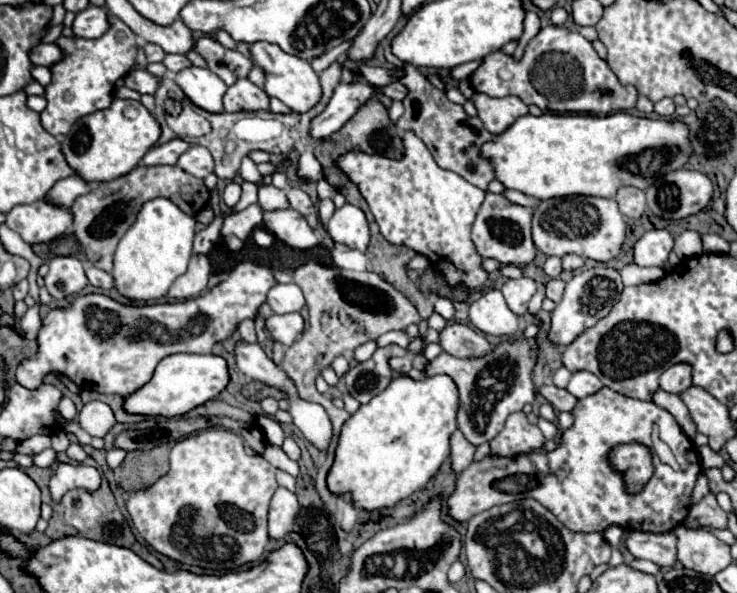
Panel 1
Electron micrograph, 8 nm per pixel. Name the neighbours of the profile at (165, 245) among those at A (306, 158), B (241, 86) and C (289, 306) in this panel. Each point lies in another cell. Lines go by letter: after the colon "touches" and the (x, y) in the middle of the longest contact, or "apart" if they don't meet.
A: apart
B: apart
C: apart

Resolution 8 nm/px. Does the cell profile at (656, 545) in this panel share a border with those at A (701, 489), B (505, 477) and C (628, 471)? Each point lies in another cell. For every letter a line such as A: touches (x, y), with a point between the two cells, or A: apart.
A: apart
B: touches (652, 532)
C: apart

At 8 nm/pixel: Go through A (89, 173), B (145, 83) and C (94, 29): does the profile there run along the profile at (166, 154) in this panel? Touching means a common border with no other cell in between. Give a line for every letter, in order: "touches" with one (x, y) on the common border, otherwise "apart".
A: touches (145, 153)
B: apart
C: apart

